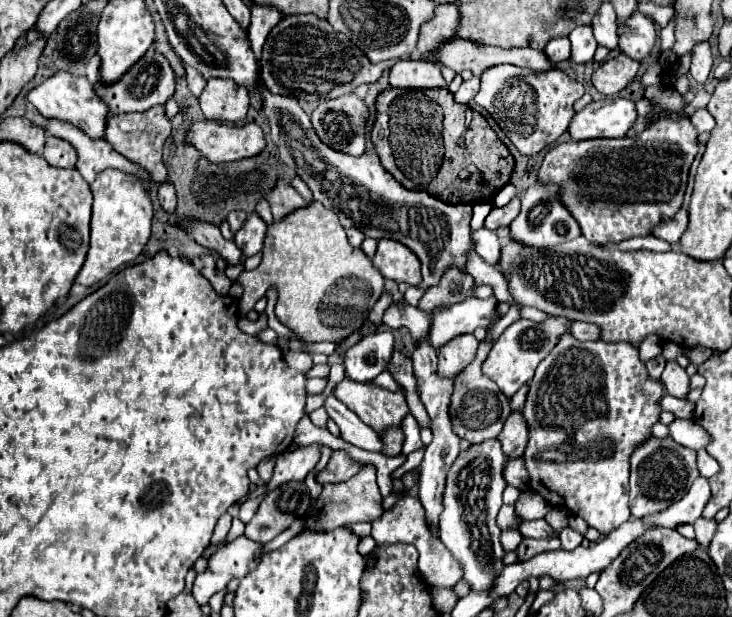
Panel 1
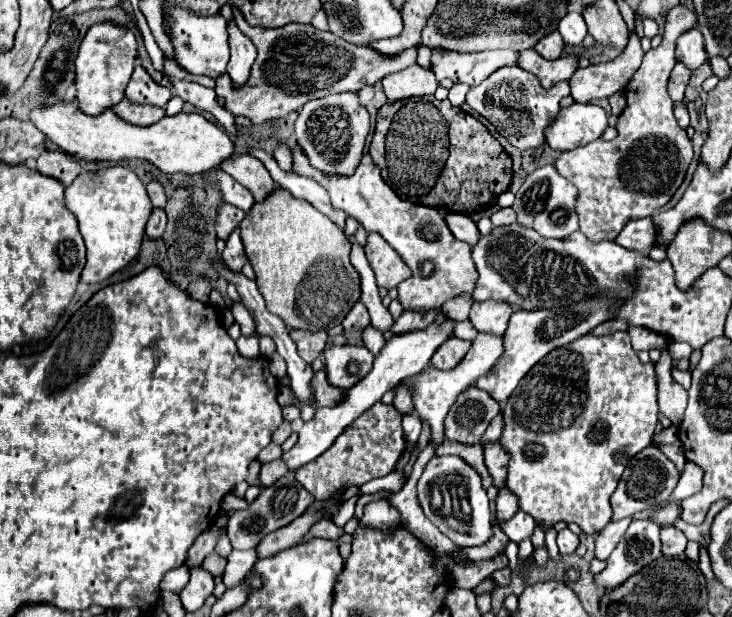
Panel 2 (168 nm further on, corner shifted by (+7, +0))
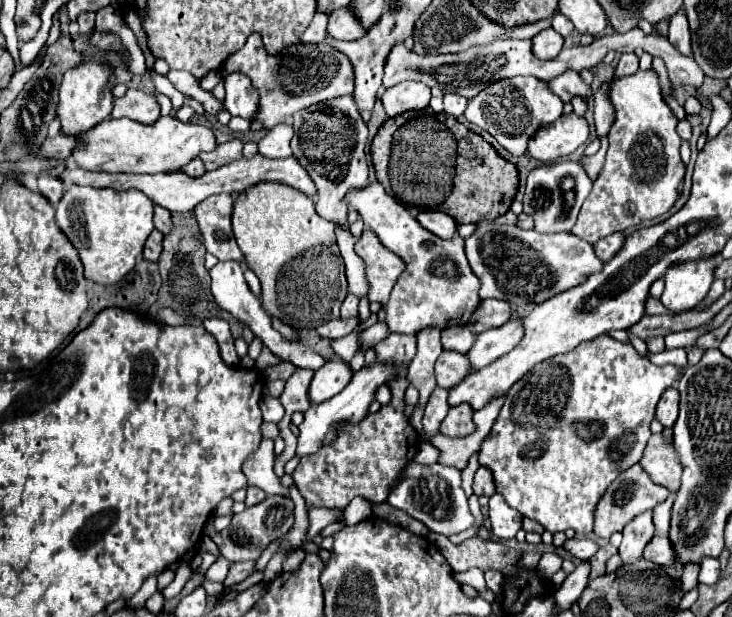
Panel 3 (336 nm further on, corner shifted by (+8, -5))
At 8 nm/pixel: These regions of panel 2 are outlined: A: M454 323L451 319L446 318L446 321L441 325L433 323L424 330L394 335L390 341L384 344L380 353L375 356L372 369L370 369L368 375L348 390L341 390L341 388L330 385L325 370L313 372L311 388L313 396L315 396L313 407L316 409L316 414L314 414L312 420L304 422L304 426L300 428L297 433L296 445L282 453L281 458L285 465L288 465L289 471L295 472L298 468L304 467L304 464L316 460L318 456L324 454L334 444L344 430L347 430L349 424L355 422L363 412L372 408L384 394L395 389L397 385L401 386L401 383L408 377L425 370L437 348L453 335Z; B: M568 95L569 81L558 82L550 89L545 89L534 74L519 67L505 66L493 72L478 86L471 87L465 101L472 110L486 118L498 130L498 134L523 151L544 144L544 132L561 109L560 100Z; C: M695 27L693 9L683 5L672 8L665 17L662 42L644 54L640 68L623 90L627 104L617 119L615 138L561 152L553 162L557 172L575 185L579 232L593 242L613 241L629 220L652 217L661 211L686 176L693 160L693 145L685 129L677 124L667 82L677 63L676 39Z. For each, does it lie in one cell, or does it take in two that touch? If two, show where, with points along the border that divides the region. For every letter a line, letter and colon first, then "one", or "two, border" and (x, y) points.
A: two, border (344, 390), (342, 398), (337, 404), (316, 409)
B: one
C: one

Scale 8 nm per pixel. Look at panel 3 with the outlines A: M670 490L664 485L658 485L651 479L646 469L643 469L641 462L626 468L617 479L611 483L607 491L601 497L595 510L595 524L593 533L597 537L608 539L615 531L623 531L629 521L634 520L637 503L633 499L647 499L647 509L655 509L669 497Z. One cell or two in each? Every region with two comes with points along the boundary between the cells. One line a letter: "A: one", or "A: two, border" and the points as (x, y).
A: one

